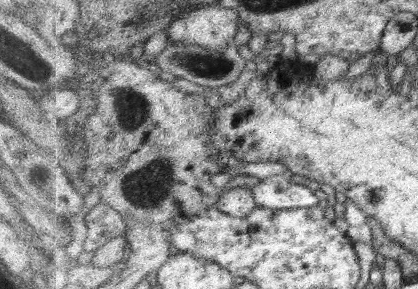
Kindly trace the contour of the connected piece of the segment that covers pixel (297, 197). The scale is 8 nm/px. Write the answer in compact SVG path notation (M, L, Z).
M274 175L250 189L258 209L288 211L316 207L320 199L316 193L302 184L294 183L292 176Z

